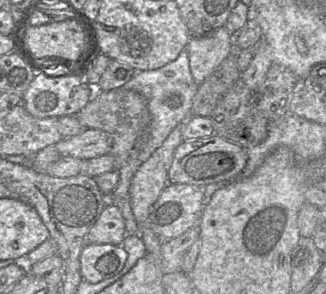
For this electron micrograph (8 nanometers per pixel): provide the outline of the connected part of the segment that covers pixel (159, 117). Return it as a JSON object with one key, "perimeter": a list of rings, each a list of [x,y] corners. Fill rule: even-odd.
{"perimeter":[[[183,48],[174,61],[159,69],[136,71],[132,79],[122,87],[125,90],[139,93],[147,100],[151,122],[146,134],[142,136],[142,140],[140,139],[140,151],[138,154],[137,150],[137,158],[129,158],[126,164],[118,170],[120,179],[113,191],[114,206],[116,206],[116,201],[129,199],[130,183],[138,168],[162,145],[164,140],[179,123],[193,116],[191,113],[192,99],[199,85],[195,83],[190,71],[187,48]]]}

